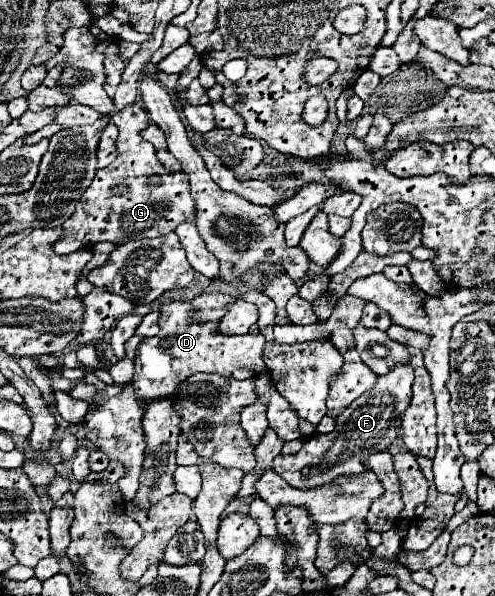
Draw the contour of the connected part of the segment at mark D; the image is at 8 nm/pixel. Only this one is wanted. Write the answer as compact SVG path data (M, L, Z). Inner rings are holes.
M172 301L160 307L160 331L156 337L144 337L136 349L136 373L134 373L134 381L132 385L136 387L136 395L140 395L146 403L154 401L154 399L162 399L174 393L174 389L188 379L194 373L218 373L224 377L232 377L232 379L252 379L256 377L260 371L266 369L264 361L262 361L262 347L264 347L264 337L262 335L242 335L242 337L226 337L218 331L216 323L198 323L192 319L194 307L188 301Z

